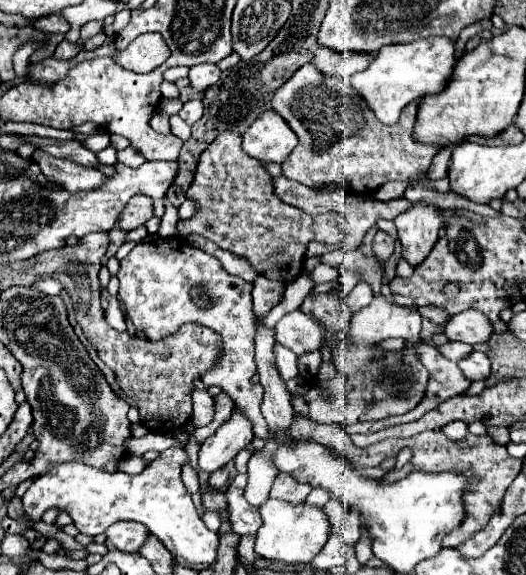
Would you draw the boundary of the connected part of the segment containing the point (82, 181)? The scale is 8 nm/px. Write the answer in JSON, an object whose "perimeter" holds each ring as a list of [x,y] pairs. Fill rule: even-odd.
{"perimeter":[[[38,149],[32,153],[32,159],[42,169],[42,175],[46,179],[64,185],[68,191],[90,191],[90,187],[98,187],[98,183],[102,183],[104,179],[104,175],[94,167],[58,159]]]}

